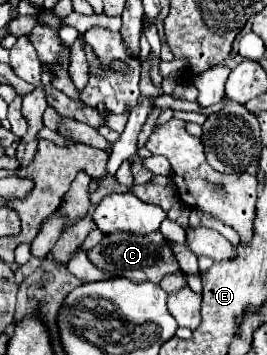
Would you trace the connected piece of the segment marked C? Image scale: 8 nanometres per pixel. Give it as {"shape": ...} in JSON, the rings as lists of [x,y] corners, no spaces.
{"shape":[[[160,231],[148,233],[148,235],[132,235],[132,233],[110,233],[106,235],[96,247],[86,251],[88,259],[102,271],[112,273],[114,277],[126,277],[134,283],[152,281],[160,283],[160,279],[168,273],[178,271],[178,265],[174,261],[174,255],[168,247],[168,241]]]}

